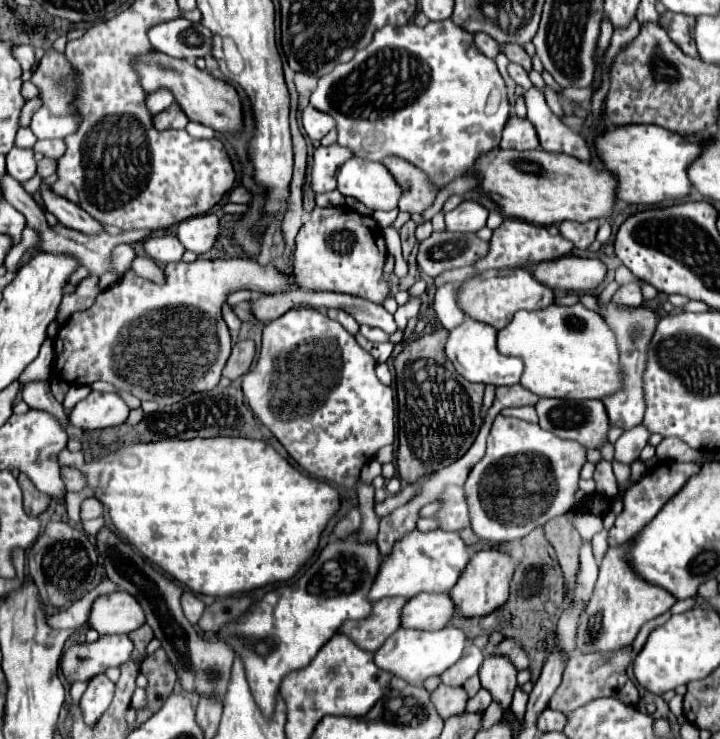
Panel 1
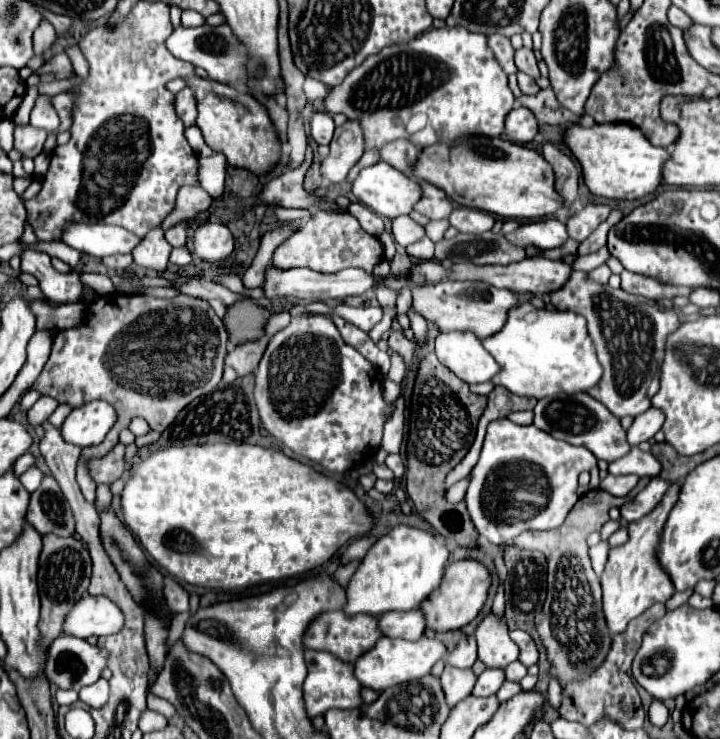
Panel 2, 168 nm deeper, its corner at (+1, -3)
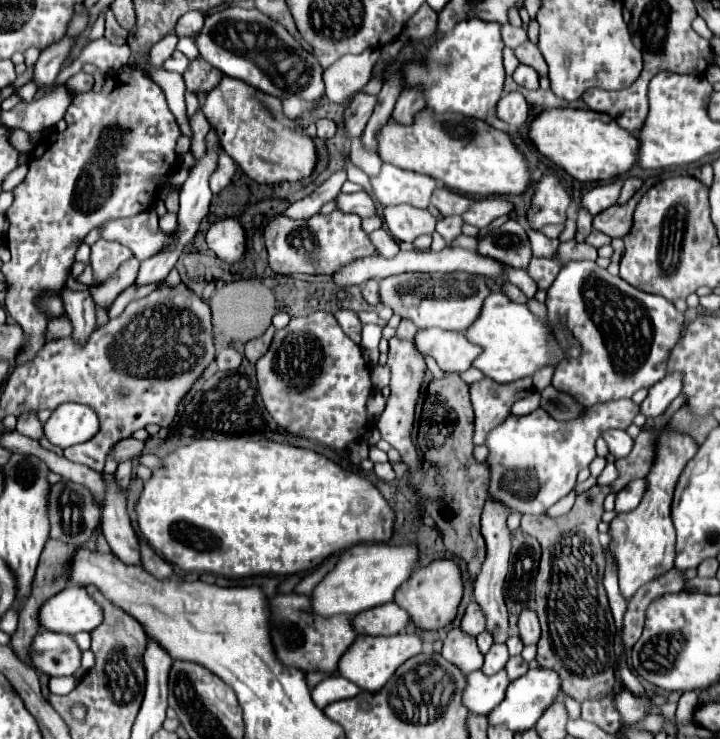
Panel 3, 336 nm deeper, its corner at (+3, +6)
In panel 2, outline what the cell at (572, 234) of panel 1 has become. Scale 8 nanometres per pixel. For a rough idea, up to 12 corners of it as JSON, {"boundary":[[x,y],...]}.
{"boundary":[[592,204],[566,222],[570,238],[584,242],[610,214]]}

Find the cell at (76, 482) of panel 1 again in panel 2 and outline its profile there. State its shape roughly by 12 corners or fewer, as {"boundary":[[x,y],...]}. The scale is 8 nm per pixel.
{"boundary":[[124,444],[86,468],[96,484],[112,484],[124,472]]}

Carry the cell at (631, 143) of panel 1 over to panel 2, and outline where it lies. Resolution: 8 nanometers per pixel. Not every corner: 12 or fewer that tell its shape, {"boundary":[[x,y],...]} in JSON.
{"boundary":[[576,124],[590,192],[640,200],[670,160],[630,124]]}

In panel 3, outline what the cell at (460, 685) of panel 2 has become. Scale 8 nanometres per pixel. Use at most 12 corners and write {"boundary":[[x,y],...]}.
{"boundary":[[460,627],[448,631],[442,657],[466,675],[480,669],[484,655],[476,637]]}

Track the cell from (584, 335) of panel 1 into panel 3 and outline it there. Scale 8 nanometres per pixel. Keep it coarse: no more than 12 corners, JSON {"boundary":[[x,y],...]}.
{"boundary":[[504,293],[484,299],[464,335],[472,365],[510,383],[578,357],[552,325]]}

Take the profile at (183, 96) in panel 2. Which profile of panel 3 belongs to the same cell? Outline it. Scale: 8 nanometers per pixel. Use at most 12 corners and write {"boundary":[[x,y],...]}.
{"boundary":[[202,57],[190,61],[184,81],[192,93],[210,91],[220,73]]}

